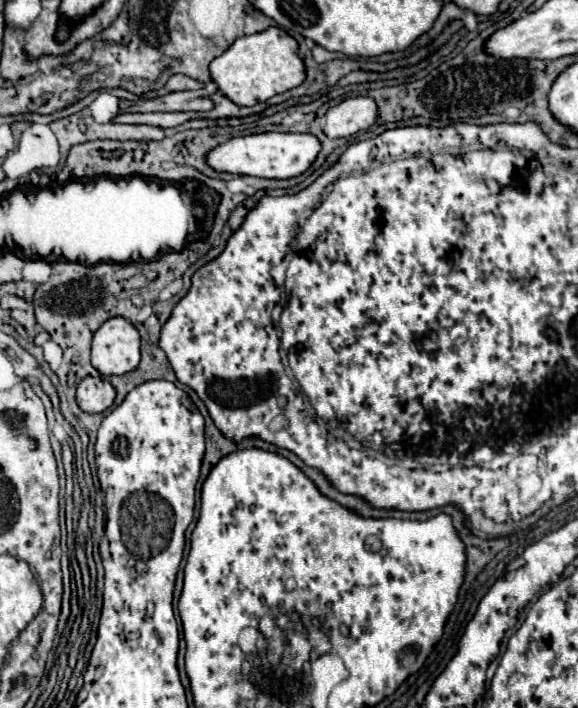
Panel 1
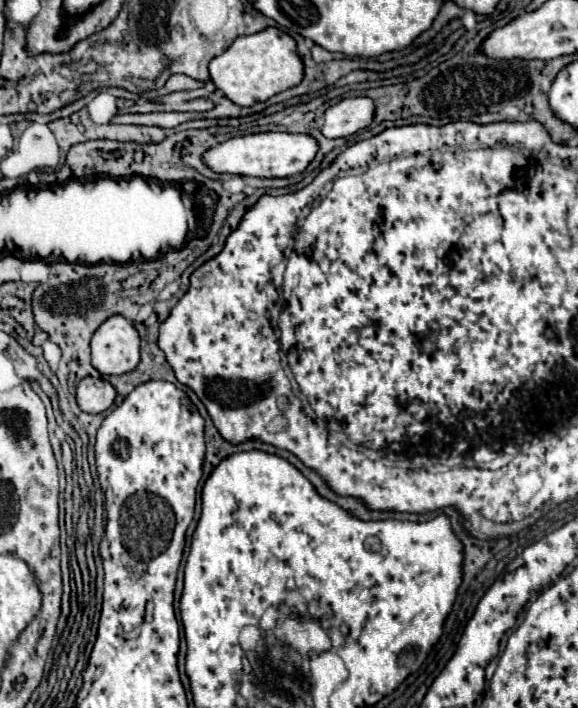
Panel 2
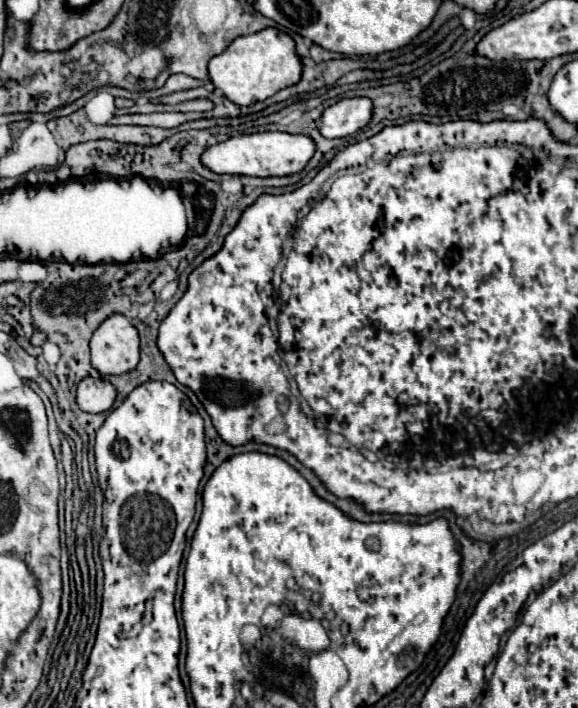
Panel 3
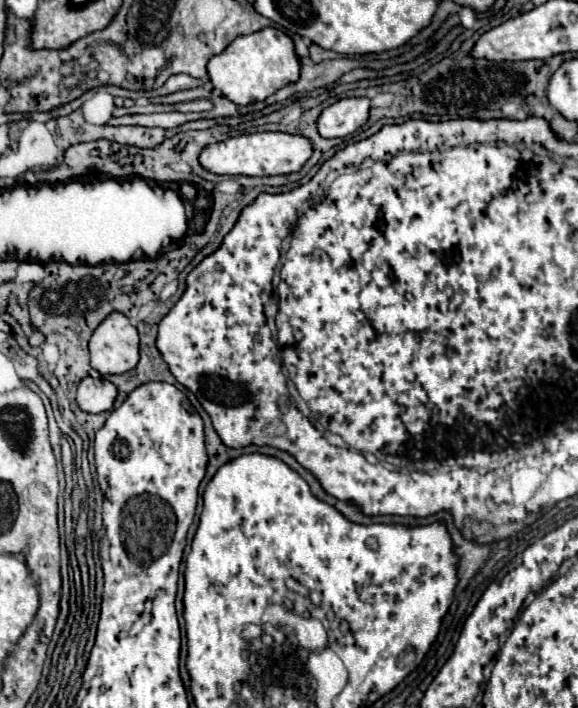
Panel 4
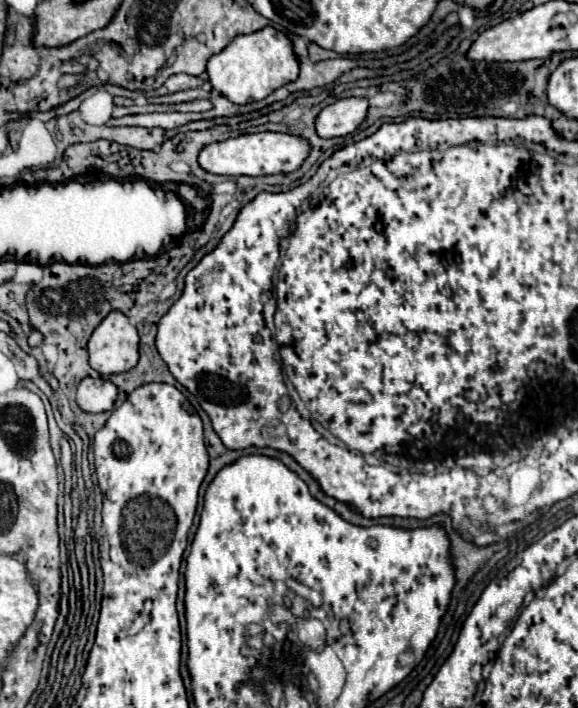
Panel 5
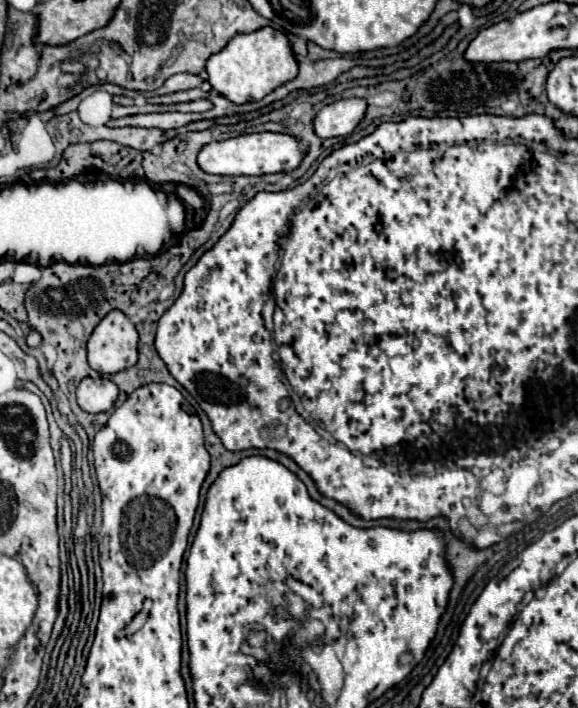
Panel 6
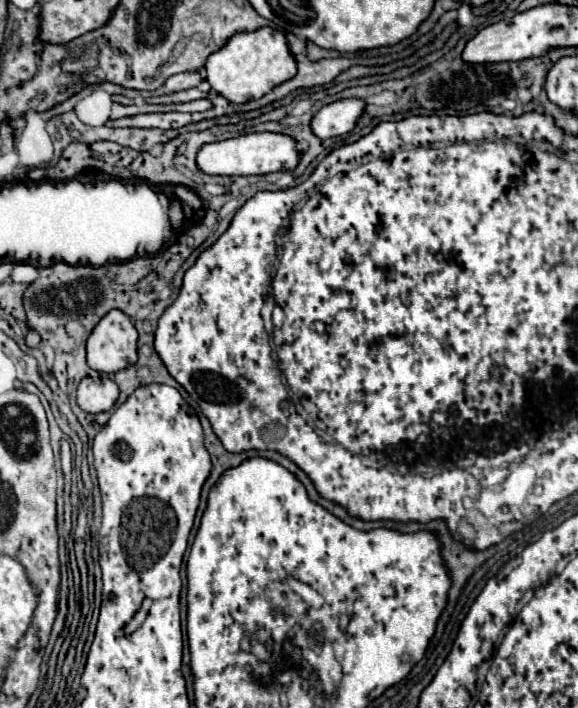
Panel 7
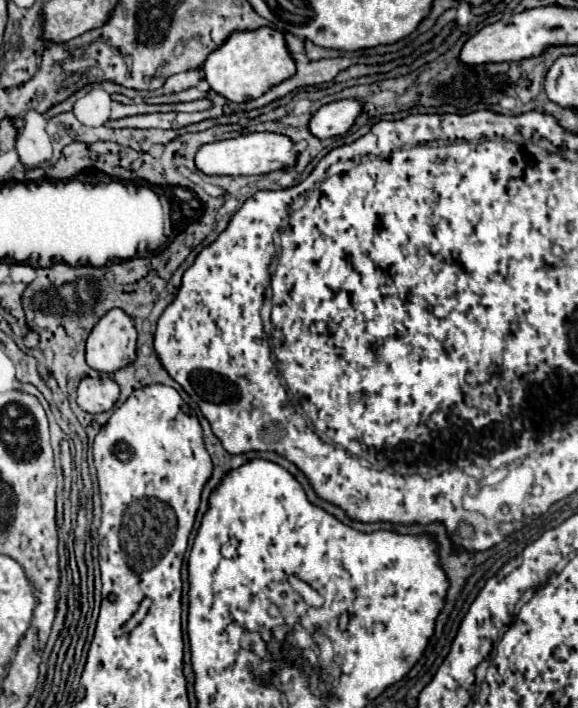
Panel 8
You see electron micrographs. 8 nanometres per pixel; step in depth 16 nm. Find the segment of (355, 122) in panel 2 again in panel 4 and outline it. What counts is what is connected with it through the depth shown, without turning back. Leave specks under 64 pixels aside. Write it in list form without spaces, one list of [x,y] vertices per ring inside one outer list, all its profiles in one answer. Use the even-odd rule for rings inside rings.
[[[342,98],[322,110],[316,128],[322,138],[340,138],[358,130],[368,120],[368,98]]]

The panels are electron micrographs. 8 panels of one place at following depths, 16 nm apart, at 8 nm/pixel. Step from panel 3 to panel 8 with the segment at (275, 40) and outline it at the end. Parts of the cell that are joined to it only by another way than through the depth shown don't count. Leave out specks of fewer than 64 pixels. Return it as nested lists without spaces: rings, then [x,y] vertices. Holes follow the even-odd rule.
[[[256,28],[244,32],[232,32],[222,46],[218,46],[206,58],[204,66],[204,80],[210,88],[232,102],[252,100],[268,92],[268,88],[280,84],[282,80],[290,78],[296,72],[294,60],[286,48],[284,36],[272,28]]]

